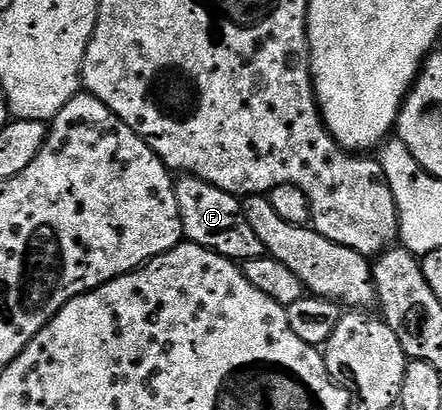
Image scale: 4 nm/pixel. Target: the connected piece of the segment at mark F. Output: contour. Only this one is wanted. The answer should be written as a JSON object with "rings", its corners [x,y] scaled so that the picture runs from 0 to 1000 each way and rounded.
{"rings":[[[414,424],[394,449],[403,537],[412,544],[412,571],[423,585],[473,612],[498,617],[511,632],[554,637],[597,620],[588,578],[548,524],[541,478],[520,476],[507,461],[464,446],[441,427]]]}

